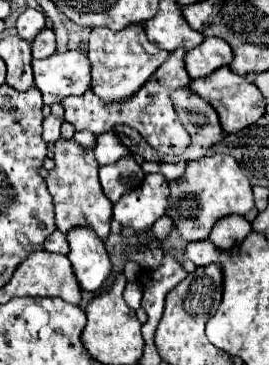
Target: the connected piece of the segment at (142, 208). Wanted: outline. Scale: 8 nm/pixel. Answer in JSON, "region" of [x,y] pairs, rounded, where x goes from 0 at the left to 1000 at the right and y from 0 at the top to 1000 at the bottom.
{"region":[[[591,474],[546,479],[532,507],[487,529],[465,529],[420,562],[420,600],[450,611],[457,627],[502,638],[554,633],[561,616],[613,589],[621,573],[621,496]]]}

